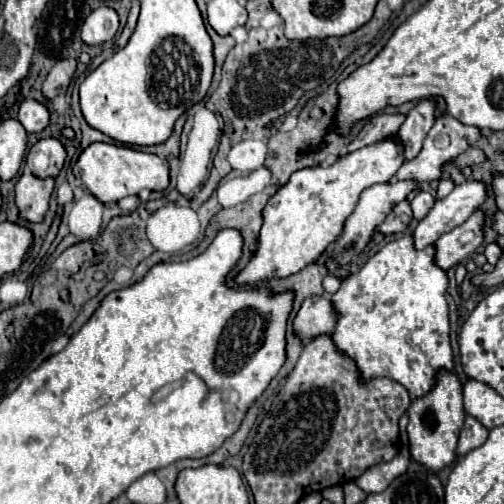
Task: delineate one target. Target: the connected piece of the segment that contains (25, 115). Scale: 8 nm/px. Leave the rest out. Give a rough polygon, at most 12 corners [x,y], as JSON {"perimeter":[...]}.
{"perimeter":[[24,100],[18,122],[28,134],[48,126],[50,114],[44,104]]}

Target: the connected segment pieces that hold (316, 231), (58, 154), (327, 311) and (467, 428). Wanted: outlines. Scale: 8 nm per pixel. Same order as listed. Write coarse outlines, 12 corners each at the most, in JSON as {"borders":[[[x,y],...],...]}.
{"borders":[[[398,138],[296,170],[264,208],[236,276],[300,272],[342,234],[364,188],[406,162]],[[56,138],[36,142],[26,158],[38,178],[56,178],[66,150]],[[310,296],[294,318],[300,338],[332,332],[330,298]],[[466,416],[458,456],[486,442],[488,430]]]}

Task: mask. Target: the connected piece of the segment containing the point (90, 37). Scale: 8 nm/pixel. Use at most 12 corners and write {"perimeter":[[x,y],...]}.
{"perimeter":[[96,8],[82,24],[82,40],[98,46],[118,32],[118,14]]}

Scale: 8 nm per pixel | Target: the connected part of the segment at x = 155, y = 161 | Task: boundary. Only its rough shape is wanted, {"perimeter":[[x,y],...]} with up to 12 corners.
{"perimeter":[[90,144],[72,170],[102,204],[168,188],[168,162]]}

